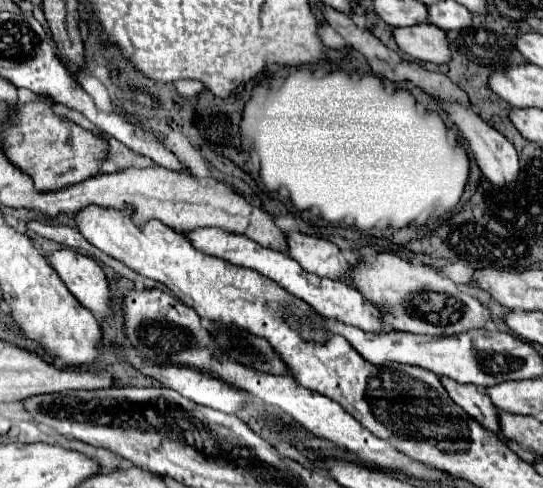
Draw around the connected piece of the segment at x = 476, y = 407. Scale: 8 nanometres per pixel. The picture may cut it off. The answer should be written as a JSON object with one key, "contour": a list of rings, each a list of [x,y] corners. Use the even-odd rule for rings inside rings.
{"contour":[[[441,377],[441,383],[447,389],[449,397],[469,417],[473,417],[487,431],[491,431],[495,435],[501,435],[499,411],[495,409],[495,405],[491,405],[491,401],[487,401],[487,397],[483,397],[483,393],[479,393],[479,387],[475,387],[475,385],[459,385],[457,381],[451,381],[449,377]]]}

